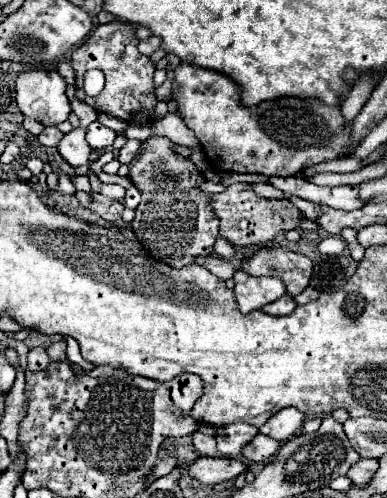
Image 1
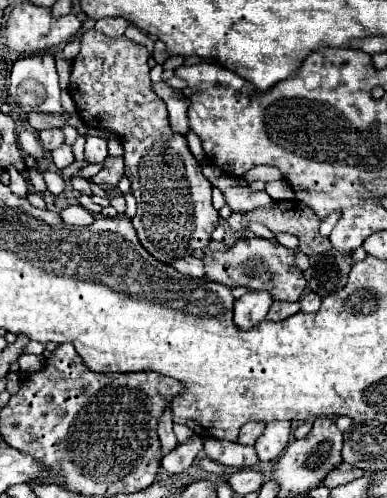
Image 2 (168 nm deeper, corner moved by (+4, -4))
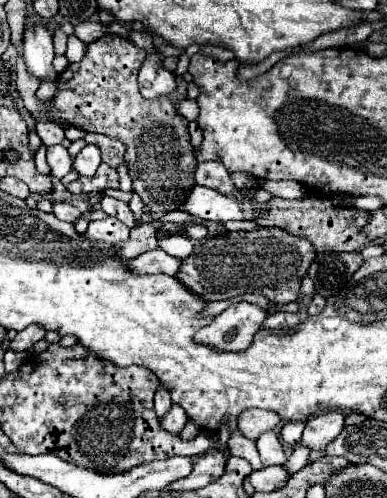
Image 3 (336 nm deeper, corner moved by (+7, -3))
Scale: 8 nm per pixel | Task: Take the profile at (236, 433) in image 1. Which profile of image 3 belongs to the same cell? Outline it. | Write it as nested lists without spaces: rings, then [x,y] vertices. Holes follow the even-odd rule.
[[[249,409],[239,415],[239,431],[249,437],[257,439],[261,433],[275,429],[279,423],[279,415],[275,411],[265,411],[265,409]]]

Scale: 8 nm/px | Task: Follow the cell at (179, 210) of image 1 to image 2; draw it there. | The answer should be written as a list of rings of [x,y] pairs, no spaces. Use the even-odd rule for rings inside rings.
[[[96,30],[82,34],[80,54],[72,62],[72,76],[68,92],[76,102],[80,120],[86,126],[110,130],[120,136],[124,146],[126,176],[132,182],[132,192],[138,202],[138,212],[132,218],[132,224],[138,232],[140,244],[160,262],[170,264],[176,258],[188,256],[192,250],[204,250],[210,242],[210,234],[218,224],[218,212],[212,208],[212,186],[204,178],[200,164],[192,156],[186,136],[174,132],[168,122],[166,104],[152,92],[146,62],[146,48],[128,40],[126,36],[108,38]]]

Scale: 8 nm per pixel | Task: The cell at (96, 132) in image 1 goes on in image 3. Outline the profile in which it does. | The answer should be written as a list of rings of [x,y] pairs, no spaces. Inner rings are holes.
[[[85,145],[81,149],[81,153],[75,157],[73,161],[73,169],[79,171],[79,175],[85,175],[85,177],[91,177],[97,167],[101,163],[101,151],[97,145]]]

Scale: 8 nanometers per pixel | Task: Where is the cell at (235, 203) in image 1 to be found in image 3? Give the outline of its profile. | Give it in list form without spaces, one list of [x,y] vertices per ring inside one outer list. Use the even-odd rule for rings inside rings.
[[[273,197],[265,203],[265,211],[255,219],[255,223],[263,227],[279,227],[295,237],[309,239],[317,253],[359,251],[363,245],[371,243],[371,239],[359,235],[359,229],[365,225],[365,215],[367,211],[355,211],[353,207],[335,207],[329,199],[319,199],[319,197],[303,197],[297,201]]]

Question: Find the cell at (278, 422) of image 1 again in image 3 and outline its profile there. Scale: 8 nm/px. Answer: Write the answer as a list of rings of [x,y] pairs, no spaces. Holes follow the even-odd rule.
[[[275,429],[263,433],[257,439],[257,449],[259,449],[259,455],[261,455],[261,463],[265,467],[267,465],[283,465],[287,461],[281,439],[279,439],[279,433]]]

